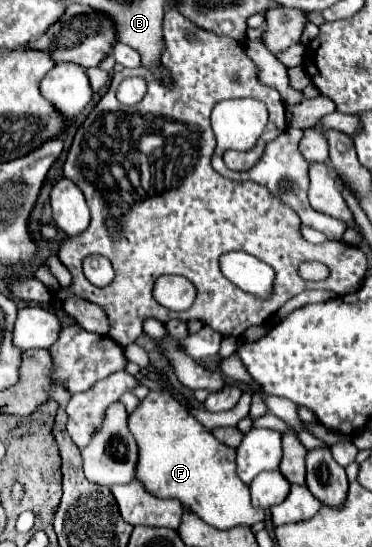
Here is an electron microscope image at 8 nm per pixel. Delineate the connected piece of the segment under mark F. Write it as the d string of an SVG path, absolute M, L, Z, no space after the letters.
M150 392L138 408L130 414L130 432L138 442L138 480L152 490L152 494L170 496L182 502L184 508L196 512L206 524L216 528L232 528L232 526L252 526L264 520L264 508L256 508L250 504L250 488L236 474L236 450L218 442L208 428L204 428L176 398L168 392Z

